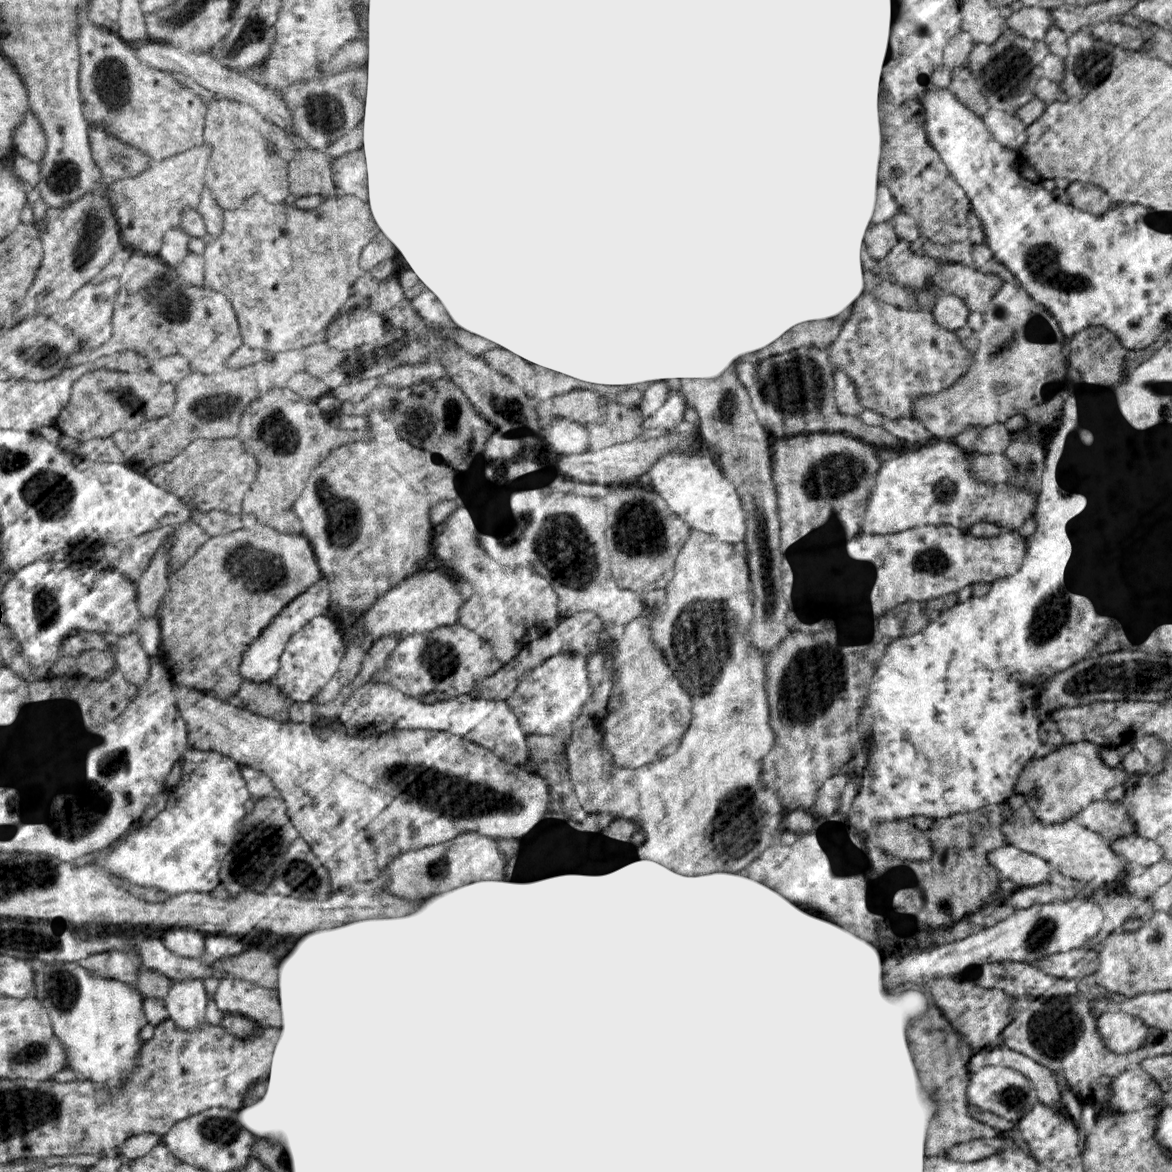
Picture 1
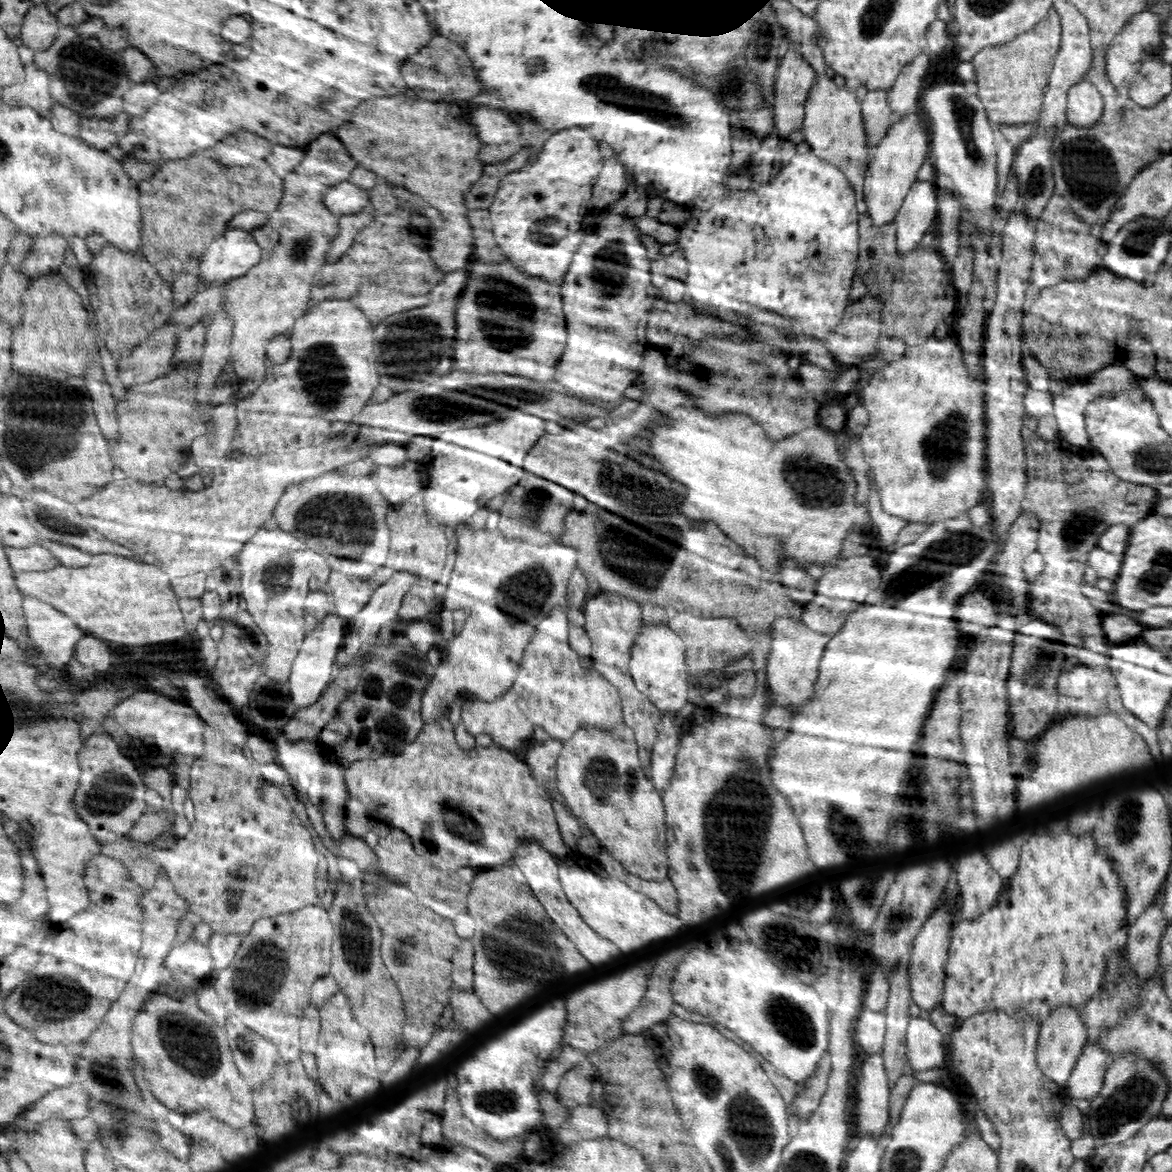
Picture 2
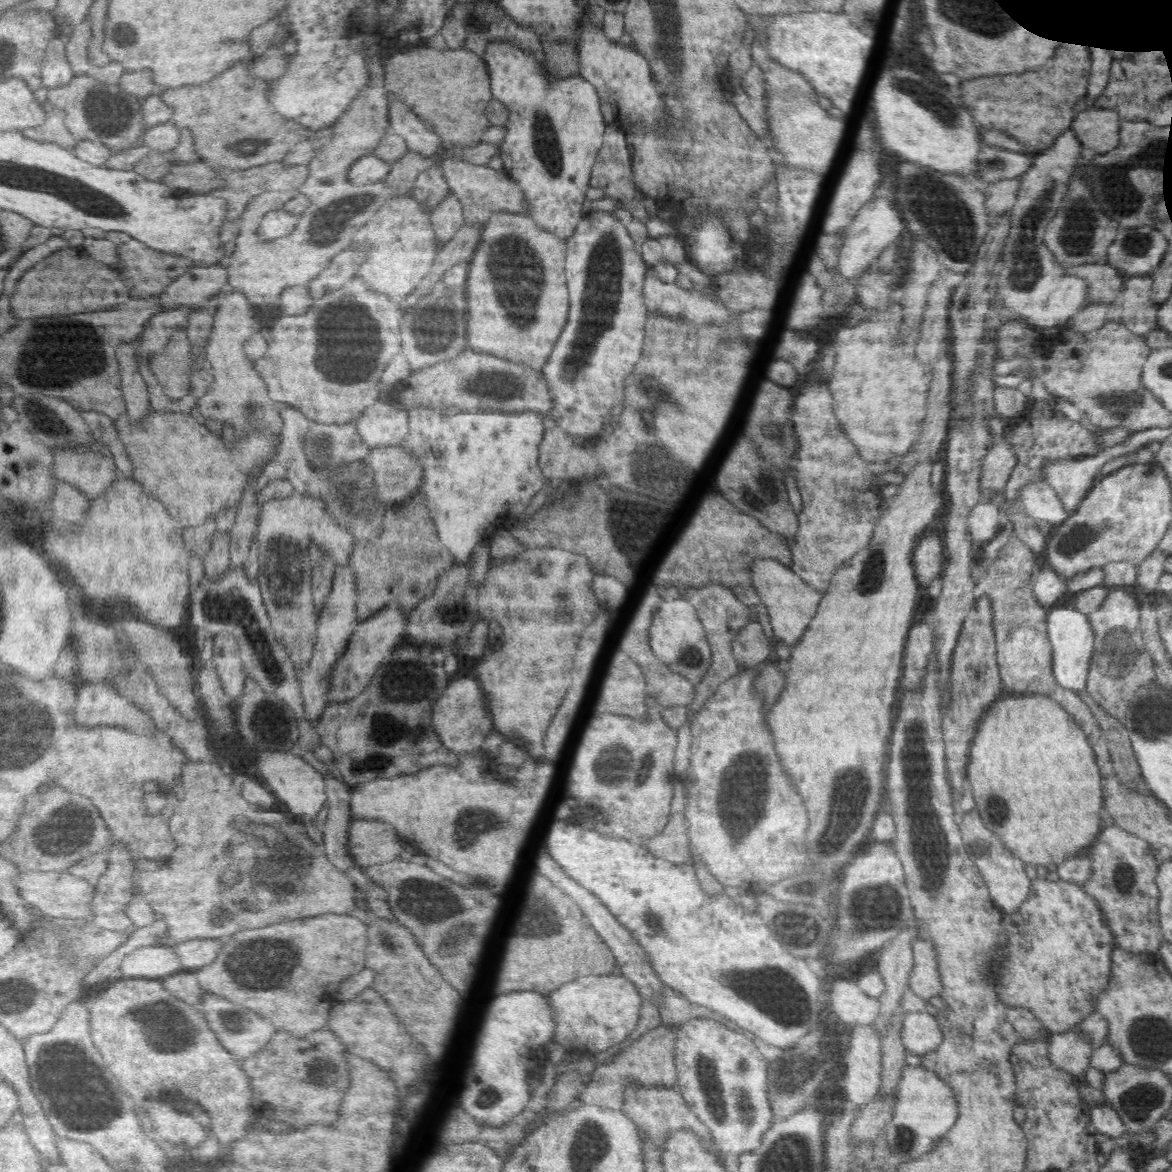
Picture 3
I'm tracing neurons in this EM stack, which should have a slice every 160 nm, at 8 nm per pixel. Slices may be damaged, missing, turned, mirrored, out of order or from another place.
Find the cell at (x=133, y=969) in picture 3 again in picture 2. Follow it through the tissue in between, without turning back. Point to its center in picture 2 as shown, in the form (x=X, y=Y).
(x=188, y=962)

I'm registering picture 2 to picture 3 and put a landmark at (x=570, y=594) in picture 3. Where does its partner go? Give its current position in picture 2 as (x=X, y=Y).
(x=530, y=584)

